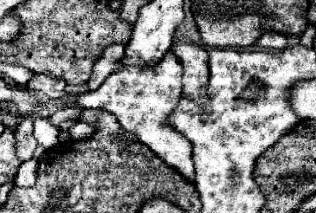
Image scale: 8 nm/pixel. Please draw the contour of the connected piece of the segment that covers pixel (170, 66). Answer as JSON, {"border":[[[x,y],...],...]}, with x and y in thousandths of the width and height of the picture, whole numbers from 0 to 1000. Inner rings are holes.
{"border":[[[532,244],[513,291],[487,319],[437,319],[437,310],[392,310],[386,338],[342,357],[342,376],[297,432],[266,432],[228,469],[209,469],[203,498],[253,507],[253,516],[335,516],[367,545],[380,592],[443,648],[449,676],[481,695],[494,732],[506,732],[532,779],[557,789],[582,836],[614,836],[614,770],[608,756],[608,676],[557,629],[532,582],[532,535],[563,498],[576,441],[576,300],[563,272]]]}

